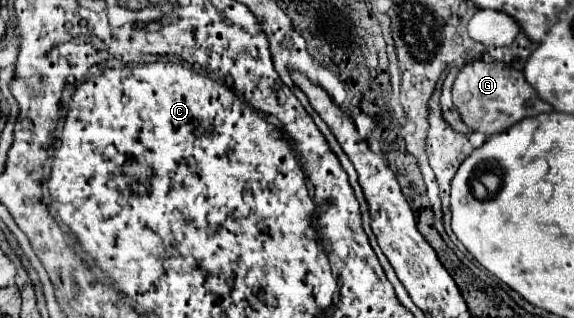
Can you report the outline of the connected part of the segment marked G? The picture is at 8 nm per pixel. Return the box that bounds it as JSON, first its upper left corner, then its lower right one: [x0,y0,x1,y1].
[452,60,552,138]

